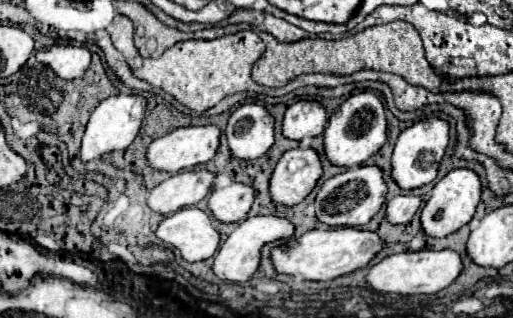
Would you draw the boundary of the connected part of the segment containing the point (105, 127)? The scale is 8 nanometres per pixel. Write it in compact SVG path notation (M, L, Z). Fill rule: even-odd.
M118 94L118 96L110 96L104 102L100 102L100 106L92 112L92 116L86 124L86 132L82 136L82 146L80 146L80 160L90 162L90 160L102 158L108 152L128 148L140 130L144 110L146 110L146 98L134 96L134 94L130 94L130 96Z

